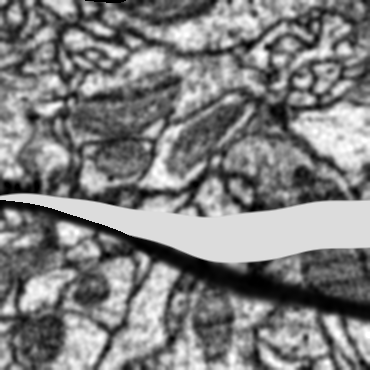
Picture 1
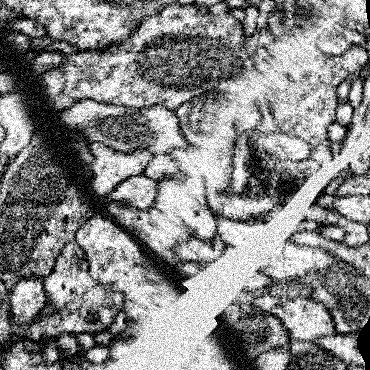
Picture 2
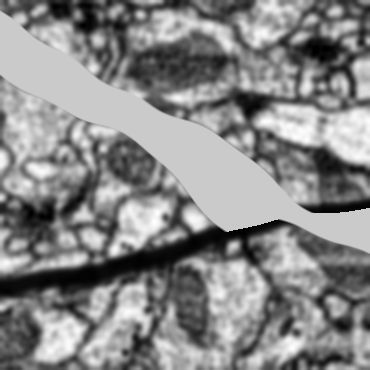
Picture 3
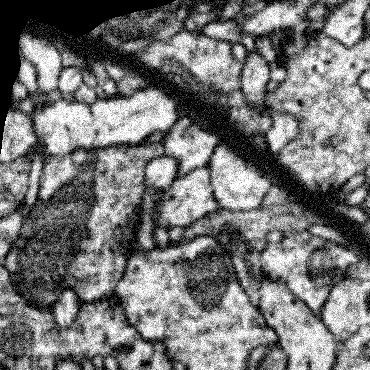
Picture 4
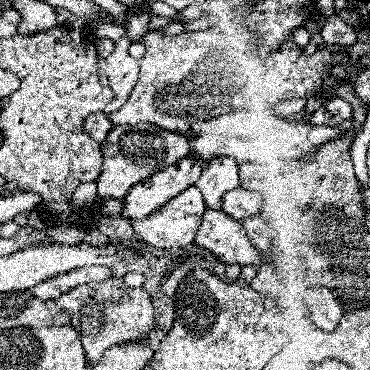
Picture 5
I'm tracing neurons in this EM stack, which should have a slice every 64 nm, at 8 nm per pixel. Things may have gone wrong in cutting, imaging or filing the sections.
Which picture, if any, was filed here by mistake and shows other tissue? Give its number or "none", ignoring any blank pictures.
none

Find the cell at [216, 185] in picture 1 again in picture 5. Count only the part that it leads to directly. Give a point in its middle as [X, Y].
[223, 175]

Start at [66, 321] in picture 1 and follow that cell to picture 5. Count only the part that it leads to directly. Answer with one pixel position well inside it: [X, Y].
[11, 357]

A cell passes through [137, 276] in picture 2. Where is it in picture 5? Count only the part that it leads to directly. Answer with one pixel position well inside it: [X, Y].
[221, 331]

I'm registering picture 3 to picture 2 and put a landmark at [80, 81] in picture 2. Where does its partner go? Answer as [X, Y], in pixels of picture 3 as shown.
[266, 76]

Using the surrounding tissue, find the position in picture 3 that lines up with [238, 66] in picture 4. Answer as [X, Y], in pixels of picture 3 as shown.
[139, 28]

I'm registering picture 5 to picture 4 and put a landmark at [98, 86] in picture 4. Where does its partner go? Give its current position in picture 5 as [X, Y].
[305, 108]

